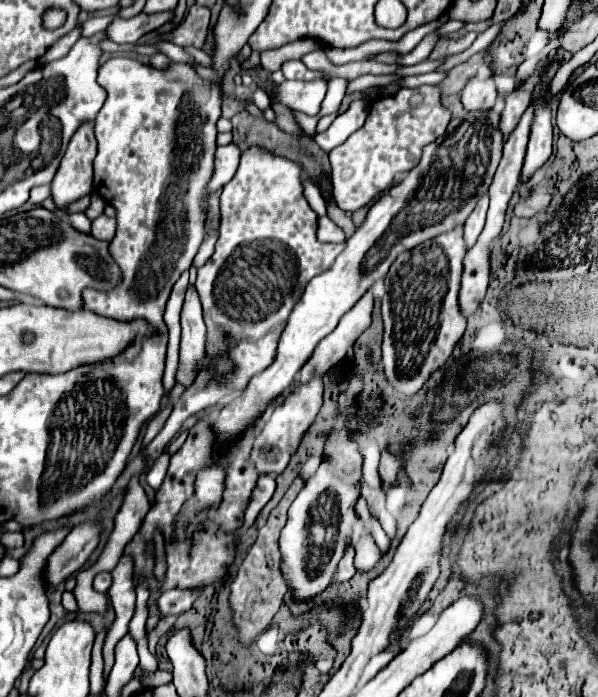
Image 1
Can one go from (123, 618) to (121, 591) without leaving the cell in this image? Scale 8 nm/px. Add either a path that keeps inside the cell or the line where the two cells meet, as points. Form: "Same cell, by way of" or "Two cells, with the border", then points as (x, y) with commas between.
Same cell, by way of (118, 605)

